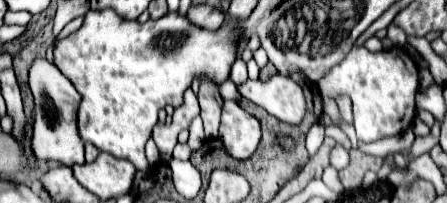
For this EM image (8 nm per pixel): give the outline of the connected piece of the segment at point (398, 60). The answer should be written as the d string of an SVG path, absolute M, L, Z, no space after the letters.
M393 46L381 52L353 48L345 56L345 60L337 64L317 84L323 96L335 98L337 94L347 94L353 100L353 124L357 130L357 138L363 142L377 142L387 136L397 136L403 130L407 130L415 118L419 68L405 48Z

